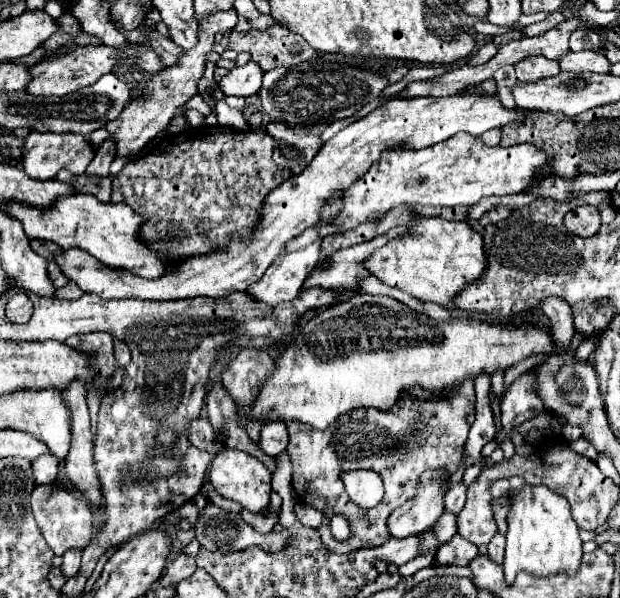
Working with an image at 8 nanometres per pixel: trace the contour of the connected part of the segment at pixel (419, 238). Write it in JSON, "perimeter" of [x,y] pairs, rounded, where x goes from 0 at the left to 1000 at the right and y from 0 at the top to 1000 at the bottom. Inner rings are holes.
{"perimeter":[[[676,366],[660,373],[663,390],[624,403],[621,413],[608,416],[589,446],[611,470],[660,490],[679,503],[698,503],[711,513],[727,513],[727,500],[760,477],[785,450],[779,396],[760,383],[756,373],[718,370],[718,366]]]}

